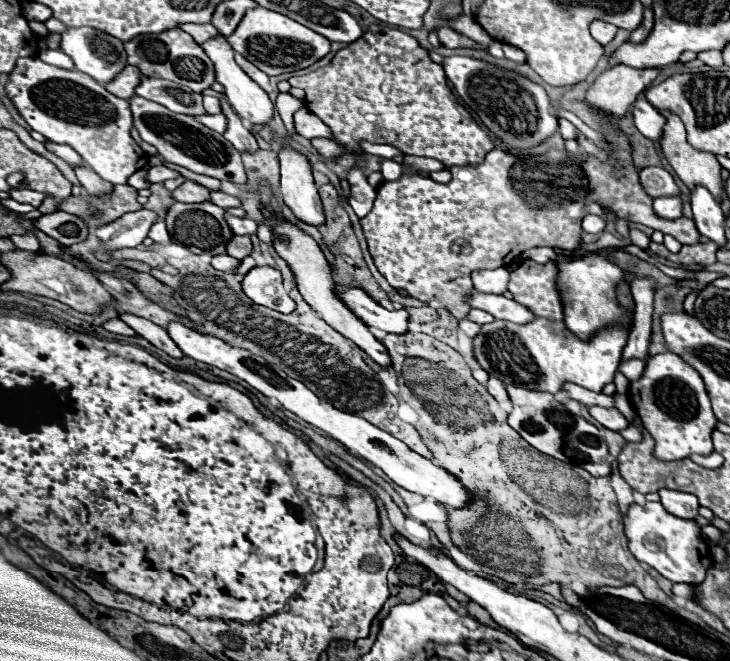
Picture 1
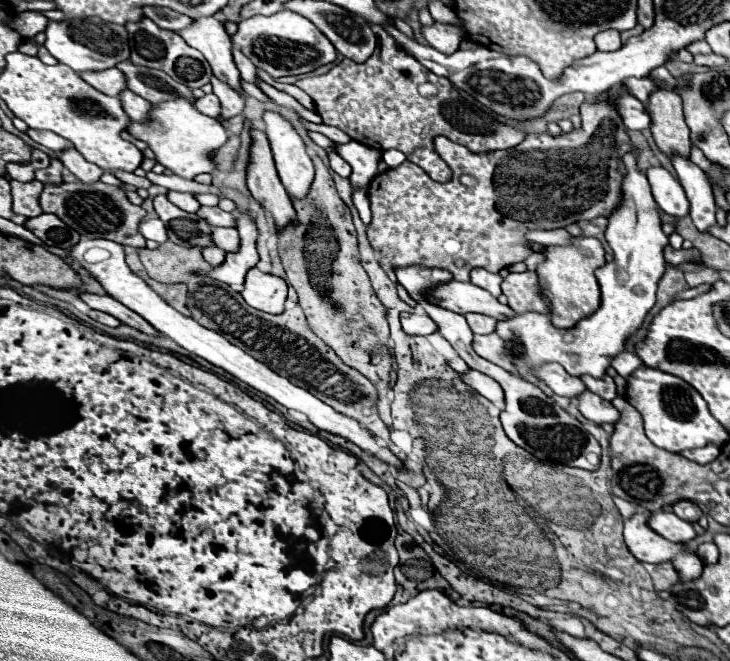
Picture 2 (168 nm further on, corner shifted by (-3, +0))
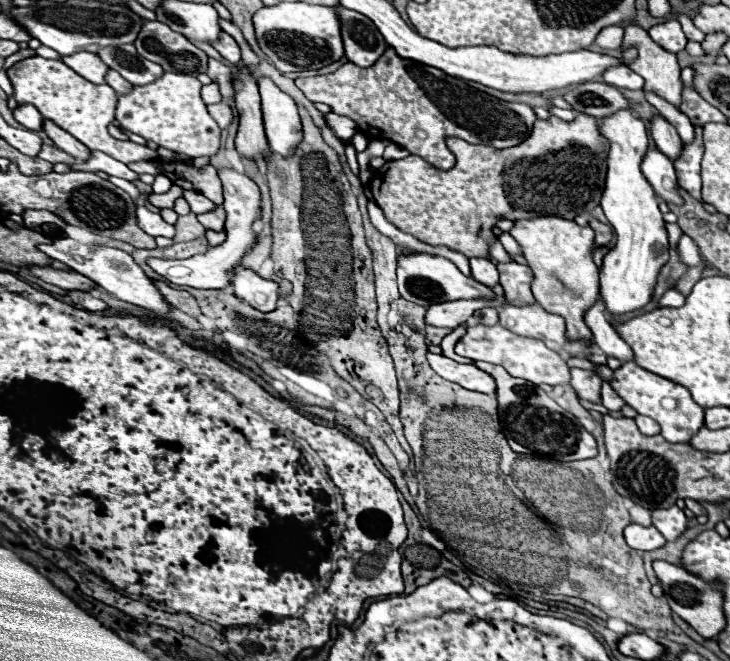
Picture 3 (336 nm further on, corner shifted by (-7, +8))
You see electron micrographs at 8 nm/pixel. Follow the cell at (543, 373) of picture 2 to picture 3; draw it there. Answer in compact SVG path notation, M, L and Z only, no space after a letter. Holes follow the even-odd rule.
M485 324L467 326L467 332L455 344L455 352L459 356L471 358L471 360L483 360L483 362L499 364L511 376L523 378L523 380L527 380L531 384L537 384L537 386L539 384L557 386L557 384L569 382L569 378L571 378L567 362L557 352L551 352L551 348L547 348L541 340L519 336L519 334L503 328L501 324L495 324L495 326L485 326Z

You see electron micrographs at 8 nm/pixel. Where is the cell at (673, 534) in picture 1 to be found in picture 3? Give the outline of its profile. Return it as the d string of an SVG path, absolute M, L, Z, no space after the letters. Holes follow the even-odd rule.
M629 524L625 528L625 542L633 550L657 550L665 544L665 538L659 534L655 526L639 526L639 524Z

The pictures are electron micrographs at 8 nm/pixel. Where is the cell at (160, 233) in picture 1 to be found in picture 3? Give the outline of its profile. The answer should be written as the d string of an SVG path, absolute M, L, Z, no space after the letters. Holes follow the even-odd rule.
M137 206L137 224L143 232L149 236L165 236L165 238L175 238L175 228L167 224L159 212L149 210L147 206Z

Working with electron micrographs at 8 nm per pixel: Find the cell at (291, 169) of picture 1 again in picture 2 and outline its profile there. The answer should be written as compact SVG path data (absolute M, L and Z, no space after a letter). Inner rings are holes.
M265 112L263 120L267 124L265 134L269 138L277 172L285 190L291 198L303 200L311 188L311 180L315 178L313 160L307 154L301 136L285 118L281 118L277 112Z

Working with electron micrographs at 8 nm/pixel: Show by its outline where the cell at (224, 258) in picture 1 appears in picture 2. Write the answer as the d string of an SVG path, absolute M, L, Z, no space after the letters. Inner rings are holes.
M211 246L211 248L205 248L205 250L203 250L203 258L205 258L211 266L223 264L223 256L225 256L225 252L223 252L221 248L217 248L217 246Z

